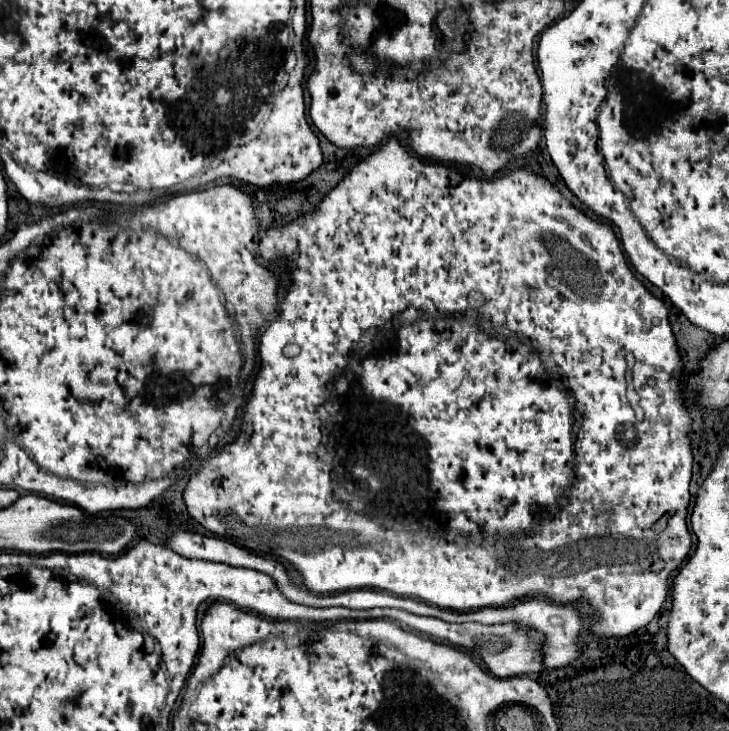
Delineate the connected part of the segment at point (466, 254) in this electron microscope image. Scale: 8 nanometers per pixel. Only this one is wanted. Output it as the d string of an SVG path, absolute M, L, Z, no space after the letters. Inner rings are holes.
M392 138L392 140L388 140L388 142L386 142L386 144L384 144L384 146L382 146L382 148L380 148L380 150L376 150L376 152L372 152L372 154L370 154L370 156L366 156L366 158L364 158L364 160L362 160L362 162L358 162L358 164L356 164L356 166L354 166L354 168L352 168L352 170L350 170L350 172L348 172L348 174L346 174L346 176L344 176L344 178L342 178L342 180L340 180L340 182L338 182L338 186L336 186L336 188L332 188L332 190L330 190L330 192L328 192L328 194L326 194L326 196L324 196L324 200L322 200L322 202L320 202L320 204L318 204L318 206L316 206L316 210L314 210L314 212L310 212L310 214L302 214L302 216L300 216L300 218L296 218L296 220L292 220L292 222L290 222L290 224L286 224L286 226L274 226L274 228L270 228L270 230L266 230L266 234L264 234L264 236L262 236L262 238L260 238L260 240L258 240L258 246L256 246L256 252L258 252L258 254L260 254L260 256L262 256L262 258L266 258L266 260L268 260L268 262L274 262L274 256L284 256L284 260L286 260L286 262L294 262L294 290L288 290L288 292L286 292L286 296L284 296L284 300L282 300L282 304L280 304L280 312L278 312L278 316L276 316L276 320L272 320L272 322L270 322L270 326L268 326L268 328L266 328L266 332L264 332L264 334L262 334L262 338L260 338L260 344L258 344L258 354L260 354L260 366L262 366L262 368L260 368L260 372L258 372L258 376L256 376L256 380L254 380L254 390L252 390L252 394L250 394L250 398L248 398L248 402L246 402L246 406L244 406L244 410L242 410L242 424L240 424L240 434L238 434L238 436L236 436L236 438L234 438L234 440L232 440L232 442L230 442L230 444L226 444L226 446L224 446L224 448L222 448L222 450L220 450L220 452L218 452L218 456L212 456L212 458L206 458L206 460L204 460L204 464L202 464L202 466L200 466L200 468L198 468L198 470L196 470L196 472L194 472L194 474L192 474L192 476L190 476L190 480L188 480L188 484L186 484L186 490L184 490L184 494L182 494L182 496L184 496L184 502L186 502L186 508L188 508L188 512L190 512L190 516L192 516L192 518L194 518L194 520L196 520L196 522L198 522L198 524L202 524L202 526L204 526L204 528L206 528L206 530L208 530L208 532L212 532L212 534L216 534L216 536L220 536L220 538L226 538L226 540L232 540L232 544L238 544L238 546L242 546L242 548L248 548L248 550L252 550L252 552L258 552L258 554L270 554L270 556L276 556L276 558L282 558L282 560L288 560L288 562L290 562L290 564L292 564L292 566L294 566L294 568L296 568L296 570L298 570L298 574L300 574L300 576L302 576L302 580L304 580L304 586L306 586L306 588L308 588L308 590L310 590L310 592L314 592L314 594L334 594L334 592L342 592L342 591L347 591L347 590L353 590L353 589L356 589L356 590L358 590L358 588L378 588L378 590L386 590L386 592L392 592L392 594L398 594L398 596L412 596L412 598L420 598L420 600L424 600L424 602L428 602L428 604L434 604L434 606L440 606L440 608L450 608L450 610L460 610L460 612L464 612L464 610L480 610L480 608L486 608L486 606L508 606L508 604L510 604L510 602L514 602L514 600L520 600L520 598L526 598L526 596L538 596L538 594L542 594L542 596L548 596L548 598L550 598L550 600L552 600L552 602L556 602L556 604L572 604L572 602L580 602L580 600L586 600L586 602L588 602L588 604L590 604L590 608L592 608L592 610L594 610L594 614L596 614L596 620L594 620L594 622L592 622L592 626L590 626L590 632L592 632L592 634L594 634L594 636L598 636L598 638L624 638L624 636L628 636L628 634L632 634L632 632L636 632L636 630L640 630L640 628L644 628L644 626L646 626L646 624L648 624L648 622L650 622L650 620L652 620L652 618L654 618L654 616L656 616L656 612L658 612L658 610L660 610L660 606L662 606L662 604L664 604L664 600L666 600L666 594L668 594L668 576L670 576L670 574L672 574L672 572L674 572L674 570L676 570L676 568L678 568L678 566L680 566L680 564L682 564L682 562L684 562L684 560L686 560L686 556L688 556L688 555L689 555L689 552L690 552L690 549L691 549L691 546L692 546L692 536L691 536L691 534L690 534L690 532L689 532L689 530L688 530L688 526L686 526L686 514L688 514L688 506L689 506L689 503L690 503L690 491L689 491L689 489L690 489L690 481L691 481L691 478L692 478L692 466L693 466L693 462L694 462L694 456L693 456L693 454L692 454L692 440L690 440L690 428L692 428L692 416L690 416L690 412L688 412L688 408L686 408L686 402L684 402L684 388L682 388L682 360L680 360L680 352L678 352L678 344L676 344L676 338L674 338L674 332L672 332L672 326L670 326L670 320L668 320L668 314L670 314L670 310L668 310L668 308L666 308L666 304L664 304L664 300L660 300L660 298L656 298L656 296L654 296L654 294L650 294L650 292L648 292L648 290L646 290L646 286L644 286L644 284L642 284L642 282L640 282L640 280L636 280L636 276L634 276L634 272L632 272L632 270L630 270L630 266L629 266L629 264L628 264L628 263L629 263L629 262L628 262L628 260L627 260L627 258L626 258L626 256L625 256L625 254L624 254L624 252L623 252L623 250L622 250L622 249L621 249L621 248L620 248L620 247L621 247L621 246L620 246L620 243L619 243L619 241L618 241L618 238L616 238L616 234L614 234L614 230L612 230L612 226L610 226L610 224L602 224L602 222L598 222L598 220L594 220L594 218L590 218L590 216L586 216L586 214L584 214L584 212L582 212L582 210L578 210L578 208L576 208L576 206L572 206L572 204L570 204L570 202L568 202L568 200L566 200L566 198L564 198L564 196L562 196L562 194L560 194L560 192L558 192L558 190L556 190L556 188L554 188L554 186L552 186L552 184L550 184L550 180L546 180L546 178L544 178L544 176L538 176L538 174L534 174L534 172L532 172L532 170L528 170L528 168L514 168L514 170L508 170L508 172L506 172L506 174L504 174L504 176L500 176L500 178L494 178L494 180L480 180L480 178L474 178L474 176L466 176L466 174L458 174L458 172L456 172L456 170L458 170L458 168L456 168L456 166L448 166L448 164L438 164L438 162L430 162L430 160L422 160L422 158L418 158L418 156L416 156L416 154L414 154L414 152L410 152L410 150L408 150L408 148L406 148L406 146L404 146L404 144L400 144L400 140L398 140L398 138ZM408 304L416 304L416 308L428 308L428 312L464 312L464 314L466 314L466 316L482 316L482 318L484 318L484 320L488 320L488 322L492 322L492 328L494 328L494 330L498 330L498 332L504 332L504 328L506 328L506 330L508 330L508 332L510 332L510 334L518 334L518 336L504 336L504 334L496 334L496 332L489 332L489 331L488 331L488 330L486 330L486 328L481 328L481 327L482 327L482 326L481 326L481 325L480 325L480 324L478 324L478 323L476 323L476 322L474 322L474 321L472 321L472 320L468 320L468 318L467 318L467 317L466 317L466 316L461 316L461 317L459 317L459 318L456 318L456 317L454 317L454 318L452 318L452 316L450 316L450 315L448 315L448 314L447 314L447 315L438 315L438 314L428 314L428 312L422 312L422 310L416 310L416 312L414 312L414 310L412 310L412 312L404 312L404 314L400 314L400 320L410 320L410 322L400 322L400 320L396 320L396 322L394 322L394 324L392 324L392 326L394 326L394 330L378 330L378 336L364 336L364 340L362 340L362 346L360 346L360 348L358 348L358 350L354 350L354 344L356 344L356 342L358 342L358 340L360 340L360 336L362 336L362 332L364 332L364 328L372 328L372 324L376 324L376 320L388 320L388 316L396 316L396 312L402 312L402 310L404 310L404 308L408 308ZM292 350L300 350L300 352L298 352L298 354L296 354L296 356L294 356L294 358L292 358ZM342 368L346 368L346 370L344 370L344 374L342 374L342 376L344 376L344 378L346 378L346 382L348 382L348 390L346 390L346 392L344 392L344 394L342 394L342 396L336 396L336 402L338 402L338 404L340 404L340 406L338 406L338 414L336 414L336 416L334 416L334 418L332 418L332 420L330 420L330 428L328 428L328 427L327 427L327 425L326 425L326 421L325 421L325 420L326 420L326 419L325 419L325 418L323 418L323 419L321 419L321 418L320 418L320 416L318 416L318 406L320 406L320 404L324 404L324 384L326 384L326 382L332 382L332 380L334 380L334 378L336 378L336 376L338 376L338 374L340 374L340 372L342 372ZM554 376L562 376L562 378L564 378L564 380L566 380L566 384L568 384L568 388L570 388L570 390L574 390L574 398L576 398L576 416L578 416L578 420L576 420L576 426L574 426L574 432L576 432L576 484L574 484L574 486L572 486L572 483L573 483L573 480L574 480L574 467L575 467L575 448L574 448L574 439L575 439L575 436L574 436L574 433L573 433L573 428L572 428L572 427L573 427L573 425L574 425L574 422L575 422L575 419L574 419L574 416L573 416L573 412L574 412L574 402L573 402L573 400L572 400L572 396L570 396L570 392L568 392L568 396L566 396L566 388L564 388L564 384L560 384L560 380L556 380L556 378L554 378ZM333 480L335 480L335 481L336 481L336 482L338 482L338 486L340 486L340 488L342 488L342 490L344 490L344 494L346 494L346 496L344 496L344 500L346 500L346 502L348 502L348 506L350 506L350 508L352 508L352 510L350 510L350 508L348 508L348 506L346 506L346 504L344 504L344 502L343 502L343 501L340 501L340 500L336 500L336 499L334 499L334 498L333 498L333 499L331 499L331 496L330 496L330 495L331 495L331 494L333 494L333 491L332 491L332 490L333 490ZM550 506L560 506L560 510L558 510L558 514L556 514L556 516L554 516L554 520L550 520L550 522L546 522L546 524L542 524L542 526L540 526L540 528L532 528L532 526L534 526L534 522L536 522L536 520L540 520L540 518L542 518L542 510L546 510L546 508L550 508ZM422 520L438 520L438 521L434 521L434 522L435 522L435 523L436 523L436 525L437 525L437 526L436 526L436 525L435 525L435 527L431 527L431 526L429 526L429 527L427 527L427 529L426 529L426 527L425 527L425 528L424 528L424 527L422 527L422 528L421 528L421 529L419 529L419 530L418 530L418 531L416 531L416 532L411 532L411 530L410 530L410 529L409 529L409 528L408 528L408 527L407 527L407 526L414 526L414 524L412 524L412 522L422 522ZM471 538L478 538L478 539L485 539L485 538L491 538L491 539L492 539L492 538L503 538L503 539L504 539L504 540L492 540L492 546L486 546L486 540L471 540Z

